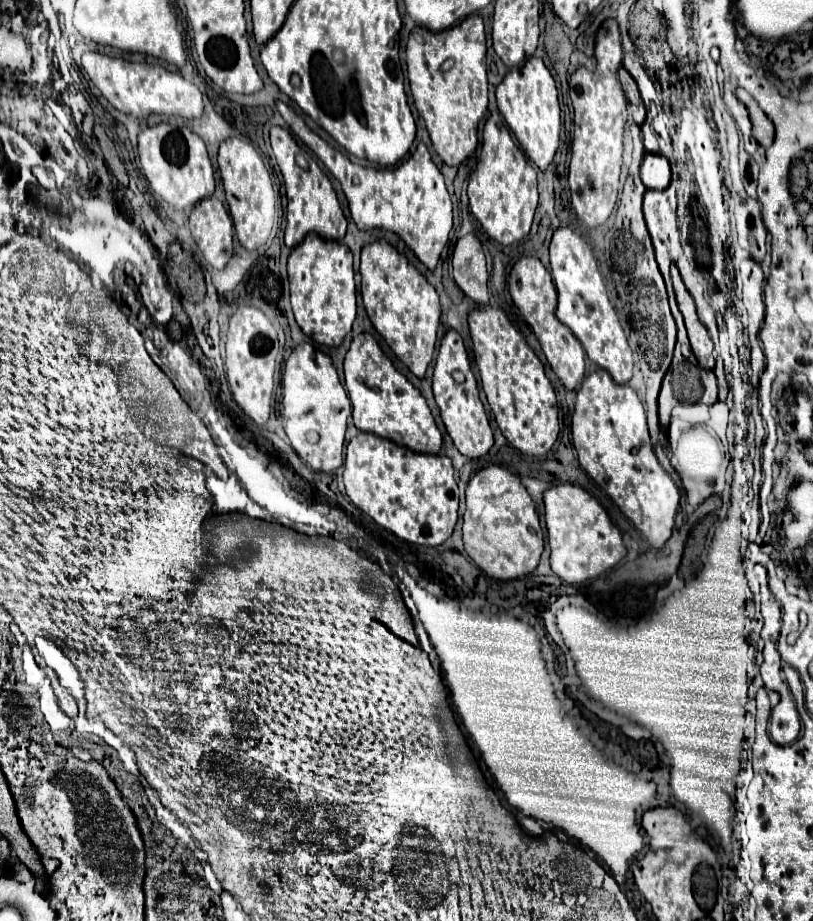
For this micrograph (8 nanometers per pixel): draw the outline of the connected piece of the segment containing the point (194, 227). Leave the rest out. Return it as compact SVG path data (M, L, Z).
M216 197L202 199L190 213L190 231L214 269L224 269L232 257L234 225Z

